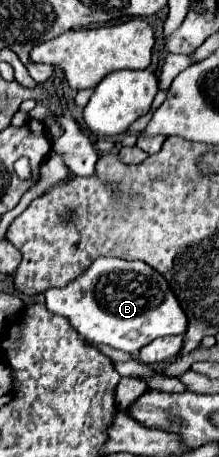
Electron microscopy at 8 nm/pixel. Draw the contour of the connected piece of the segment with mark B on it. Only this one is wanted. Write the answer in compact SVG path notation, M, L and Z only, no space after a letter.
M99 257L67 287L47 289L45 305L51 313L67 317L85 341L105 343L127 353L137 353L157 337L183 335L187 327L187 317L165 277L143 261Z

